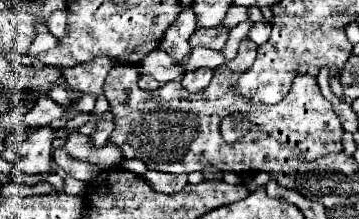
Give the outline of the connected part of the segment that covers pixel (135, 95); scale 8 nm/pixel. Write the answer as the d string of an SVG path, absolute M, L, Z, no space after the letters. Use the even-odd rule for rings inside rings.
M115 63L105 79L105 97L109 101L109 113L113 115L113 123L115 123L115 129L111 137L107 139L107 143L117 145L123 151L123 159L141 159L153 171L193 173L193 171L203 171L209 165L215 165L221 171L233 171L233 173L261 173L263 171L263 173L269 173L271 179L275 179L285 189L291 189L295 185L299 163L313 161L327 153L343 151L341 121L335 115L333 105L321 95L315 77L297 75L287 97L273 107L251 107L241 97L237 97L233 93L233 83L237 81L237 77L239 77L237 73L217 69L209 87L195 95L189 95L189 91L185 91L179 81L169 81L155 91L143 91L137 85L137 79L139 79L137 69ZM233 111L241 111L249 119L251 129L237 143L219 145L219 123L225 115Z

